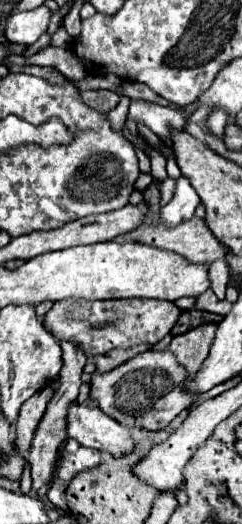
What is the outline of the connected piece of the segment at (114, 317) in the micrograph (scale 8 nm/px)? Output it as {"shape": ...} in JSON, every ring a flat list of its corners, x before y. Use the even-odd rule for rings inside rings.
{"shape":[[65,298,55,302,55,306,45,314,45,324,53,330,55,338,75,340,75,344,83,346,83,352,95,358,99,352,109,352,119,346,135,346,135,344,157,344,165,334,171,332,175,322,181,316,181,308,175,302,167,300,151,300,151,298,129,298,129,300,79,300]]}

